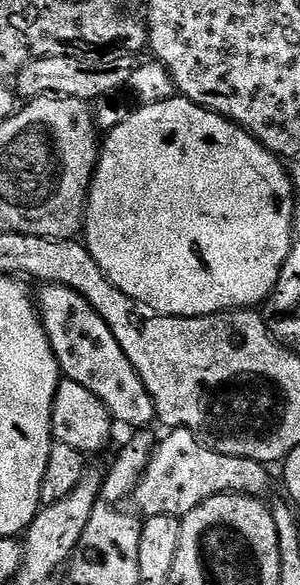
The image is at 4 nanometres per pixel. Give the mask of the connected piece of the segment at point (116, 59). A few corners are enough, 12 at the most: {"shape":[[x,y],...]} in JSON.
{"shape":[[133,53],[45,57],[16,74],[19,98],[97,102],[119,92]]}

